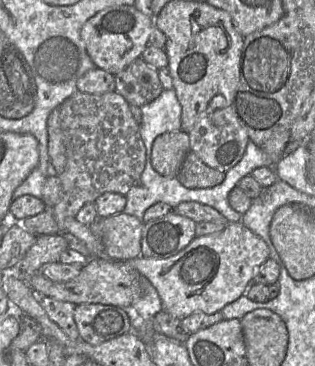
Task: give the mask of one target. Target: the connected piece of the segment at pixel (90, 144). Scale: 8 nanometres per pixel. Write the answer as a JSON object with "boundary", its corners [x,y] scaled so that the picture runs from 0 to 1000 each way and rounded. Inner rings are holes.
{"boundary":[[[244,249],[190,287],[190,320],[210,451],[184,481],[190,541],[165,566],[165,577],[187,631],[200,631],[203,601],[235,596],[270,557],[298,555],[330,527],[375,527],[397,536],[432,508],[460,459],[463,404],[444,369],[444,339],[422,317],[413,284],[371,251],[279,257]]]}

